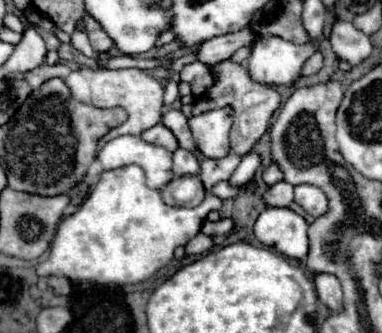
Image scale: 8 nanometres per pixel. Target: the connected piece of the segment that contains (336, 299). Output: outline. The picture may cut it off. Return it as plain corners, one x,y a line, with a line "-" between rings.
327,273
315,275
315,287
317,287
317,295
321,299
321,303
325,303
329,307
331,313
339,313
343,309
343,293
341,293
341,285
337,277
331,277

